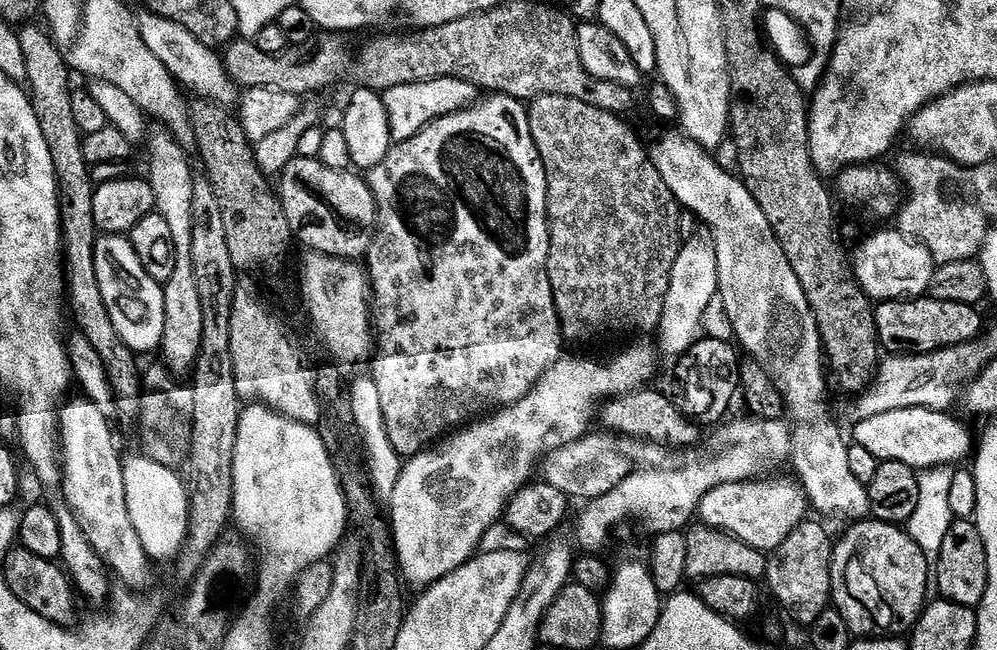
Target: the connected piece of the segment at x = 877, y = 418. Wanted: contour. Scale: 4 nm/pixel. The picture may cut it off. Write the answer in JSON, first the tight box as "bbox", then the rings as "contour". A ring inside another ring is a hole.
{"bbox":[851,408,974,470],"contour":[[[912,408],[891,410],[886,414],[877,414],[874,417],[866,417],[857,419],[856,429],[853,430],[851,439],[858,446],[865,447],[866,450],[874,456],[879,462],[893,460],[894,462],[905,463],[906,466],[921,470],[925,468],[943,468],[956,464],[959,460],[964,460],[973,455],[974,452],[974,436],[972,440],[972,432],[960,420],[948,416],[947,411],[936,412],[932,408]]]}

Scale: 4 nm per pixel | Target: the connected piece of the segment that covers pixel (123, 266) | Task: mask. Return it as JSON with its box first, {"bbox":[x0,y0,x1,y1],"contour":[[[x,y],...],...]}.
{"bbox":[96,235,166,354],"contour":[[[104,235],[104,244],[96,244],[96,272],[102,301],[122,342],[135,354],[155,353],[166,330],[164,289],[157,280],[150,278],[150,274],[146,274],[127,235],[118,240],[107,240]]]}

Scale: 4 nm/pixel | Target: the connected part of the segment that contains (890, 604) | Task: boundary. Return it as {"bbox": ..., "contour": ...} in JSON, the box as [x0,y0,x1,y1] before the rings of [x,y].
{"bbox":[863,519,930,630],"contour":[[[873,519],[871,523],[863,525],[864,536],[868,536],[868,548],[864,548],[864,560],[868,560],[868,568],[872,568],[872,572],[876,572],[876,584],[880,584],[880,592],[884,592],[883,596],[879,598],[879,603],[888,607],[882,610],[880,608],[875,613],[876,620],[879,627],[884,630],[891,624],[897,624],[898,627],[905,628],[905,630],[911,629],[926,608],[924,599],[928,596],[928,584],[930,588],[930,565],[923,550],[911,540],[903,527],[883,524],[880,519]]]}

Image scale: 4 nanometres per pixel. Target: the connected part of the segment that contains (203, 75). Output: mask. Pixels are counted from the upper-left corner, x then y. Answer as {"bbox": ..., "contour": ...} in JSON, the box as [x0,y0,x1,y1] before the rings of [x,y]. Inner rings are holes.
{"bbox":[136,10,230,101],"contour":[[[144,10],[136,17],[136,25],[142,34],[142,42],[150,46],[150,54],[166,66],[170,73],[185,89],[194,88],[201,97],[209,98],[211,101],[219,101],[219,96],[224,96],[230,89],[230,77],[224,70],[219,55],[211,47],[199,41],[185,26],[178,22],[170,21],[169,18],[160,17],[158,13]]]}

